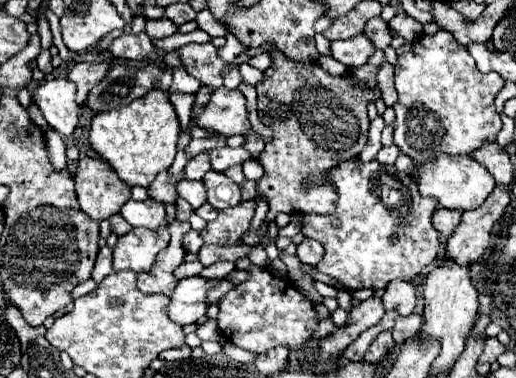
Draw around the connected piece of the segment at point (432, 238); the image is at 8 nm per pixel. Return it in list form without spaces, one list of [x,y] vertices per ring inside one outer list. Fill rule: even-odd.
[[[349,158],[327,172],[327,182],[337,190],[337,210],[333,214],[305,214],[301,218],[301,232],[305,238],[315,238],[325,248],[323,260],[315,266],[319,272],[339,280],[349,290],[369,286],[379,290],[395,278],[413,280],[425,266],[437,260],[439,232],[431,226],[431,216],[439,202],[421,196],[417,184],[407,174],[399,174],[393,164],[381,166],[377,160],[361,162],[359,158]],[[381,170],[399,178],[399,188],[393,188],[391,210],[385,208],[379,198],[381,182],[377,178]]]

